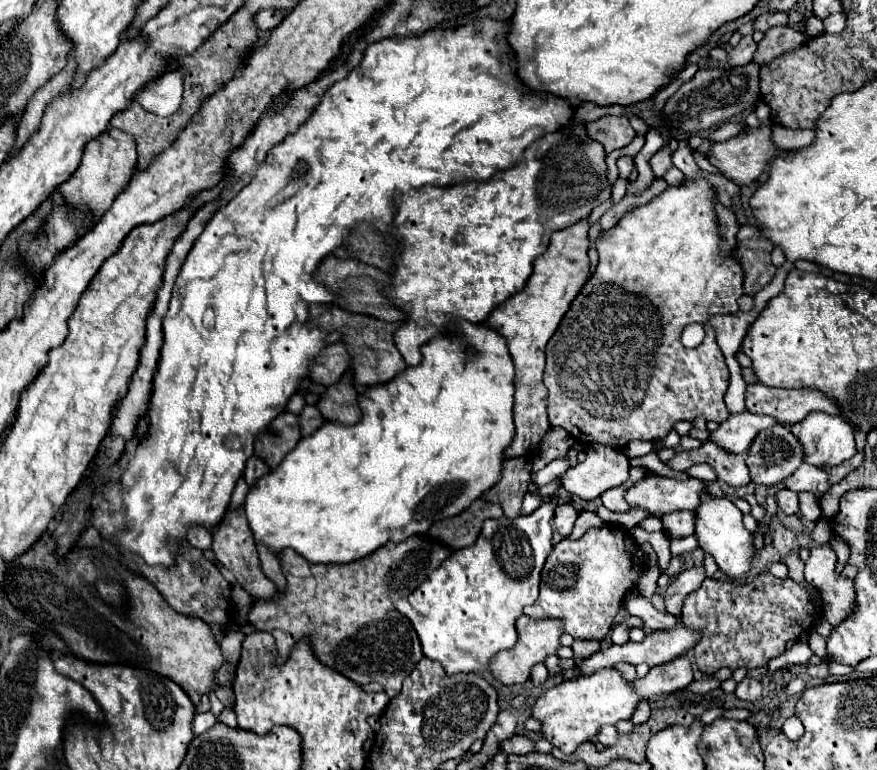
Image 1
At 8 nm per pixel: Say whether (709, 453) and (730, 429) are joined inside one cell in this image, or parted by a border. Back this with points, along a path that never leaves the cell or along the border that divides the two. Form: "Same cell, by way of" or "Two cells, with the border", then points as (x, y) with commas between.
Two cells, with the border (708, 441), (718, 444), (721, 448), (723, 448), (723, 450), (726, 450), (731, 454), (746, 453)

